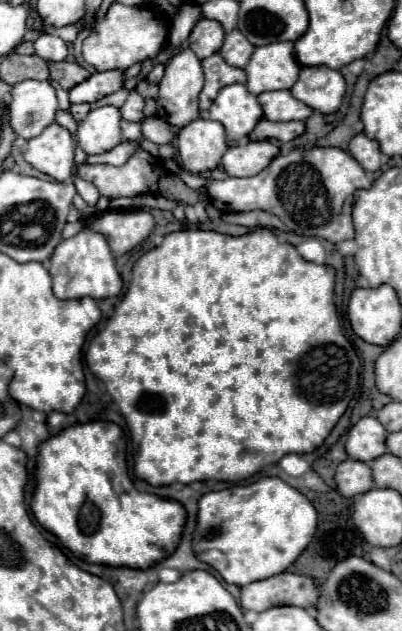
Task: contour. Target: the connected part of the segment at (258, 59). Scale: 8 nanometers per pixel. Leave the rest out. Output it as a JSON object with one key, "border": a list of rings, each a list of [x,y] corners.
{"border":[[[291,41],[257,47],[245,67],[247,89],[253,95],[275,89],[291,89],[299,77],[299,69],[301,65],[293,57]]]}

